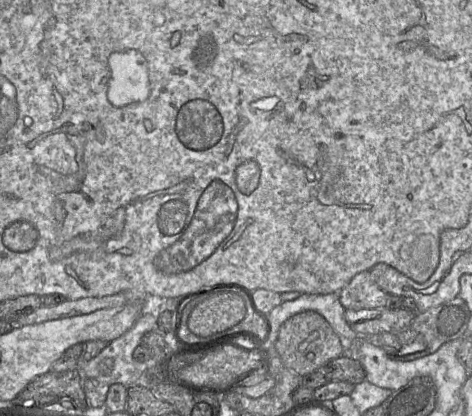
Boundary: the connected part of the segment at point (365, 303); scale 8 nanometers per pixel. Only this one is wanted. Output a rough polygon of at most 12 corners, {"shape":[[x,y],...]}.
{"shape":[[369,271],[338,293],[352,310],[386,307],[390,296]]}

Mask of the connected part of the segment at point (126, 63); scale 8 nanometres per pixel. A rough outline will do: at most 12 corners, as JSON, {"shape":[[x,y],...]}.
{"shape":[[138,50],[108,60],[107,95],[126,107],[150,94],[146,59]]}

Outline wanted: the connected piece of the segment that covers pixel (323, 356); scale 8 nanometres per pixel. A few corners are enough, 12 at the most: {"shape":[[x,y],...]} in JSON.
{"shape":[[319,313],[280,326],[275,350],[304,376],[345,354],[347,343]]}

